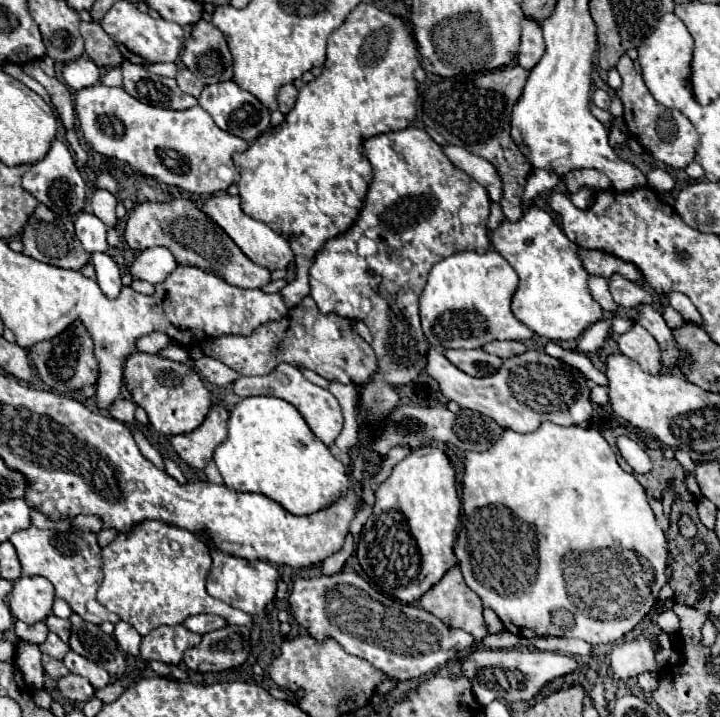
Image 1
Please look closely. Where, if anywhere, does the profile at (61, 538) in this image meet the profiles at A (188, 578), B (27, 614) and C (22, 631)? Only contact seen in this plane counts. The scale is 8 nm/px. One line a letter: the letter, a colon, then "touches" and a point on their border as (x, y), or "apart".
A: touches (99, 587)
B: touches (44, 579)
C: apart

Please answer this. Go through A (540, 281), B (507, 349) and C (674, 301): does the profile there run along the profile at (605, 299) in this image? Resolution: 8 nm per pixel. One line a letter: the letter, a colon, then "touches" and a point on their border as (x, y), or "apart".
A: touches (593, 295)
B: apart
C: apart

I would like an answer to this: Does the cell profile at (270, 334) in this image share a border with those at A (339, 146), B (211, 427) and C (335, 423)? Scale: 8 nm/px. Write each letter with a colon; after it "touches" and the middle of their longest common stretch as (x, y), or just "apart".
A: touches (298, 302)
B: apart
C: touches (270, 370)

